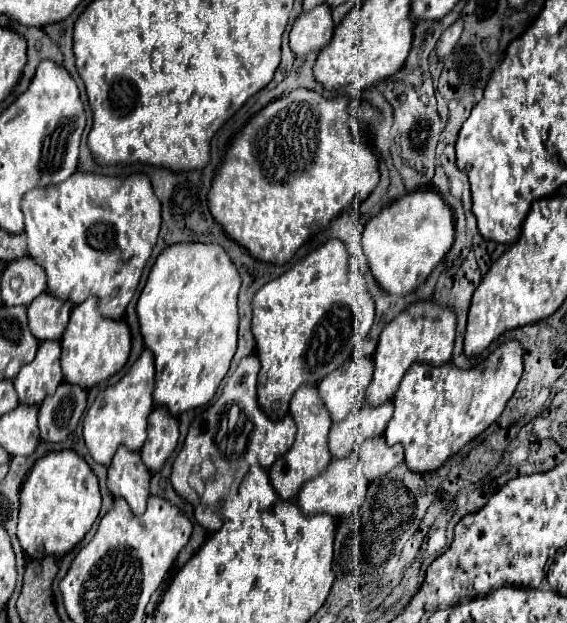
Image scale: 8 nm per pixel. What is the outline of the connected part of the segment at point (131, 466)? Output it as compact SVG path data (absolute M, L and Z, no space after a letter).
M118 447L108 467L108 489L114 497L126 499L134 515L146 511L146 499L150 497L150 471L140 459L140 453L128 447Z

